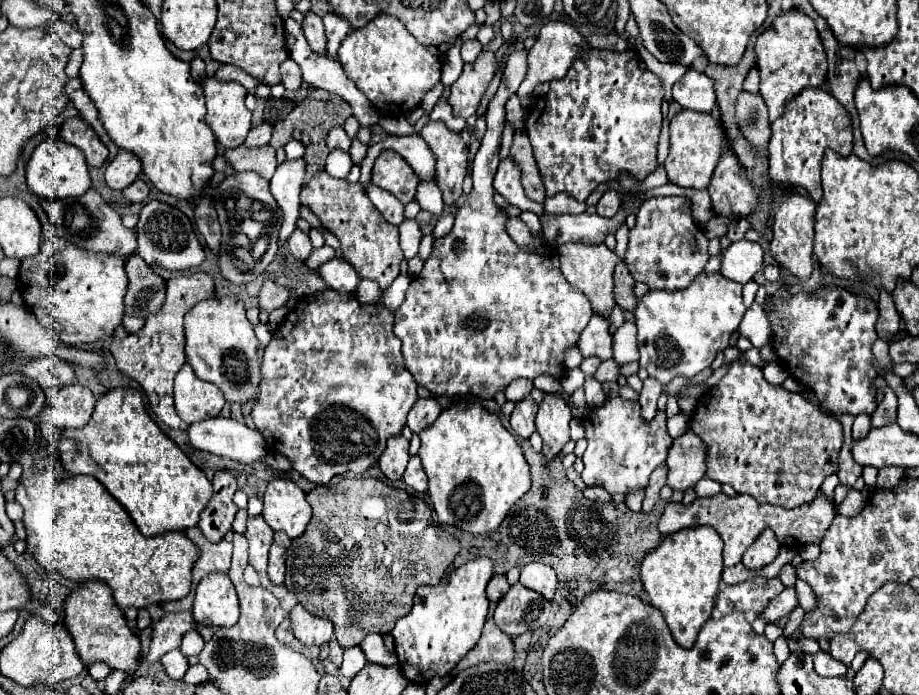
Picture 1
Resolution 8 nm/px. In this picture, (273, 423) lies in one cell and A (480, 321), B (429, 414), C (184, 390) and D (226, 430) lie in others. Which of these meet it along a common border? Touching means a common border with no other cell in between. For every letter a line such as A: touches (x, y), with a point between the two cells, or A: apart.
A: touches (401, 351)
B: touches (410, 409)
C: apart
D: touches (261, 435)

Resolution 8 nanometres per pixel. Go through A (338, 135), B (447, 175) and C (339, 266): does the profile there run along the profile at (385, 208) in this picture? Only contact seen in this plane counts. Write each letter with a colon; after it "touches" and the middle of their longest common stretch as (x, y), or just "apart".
A: apart
B: apart
C: apart

